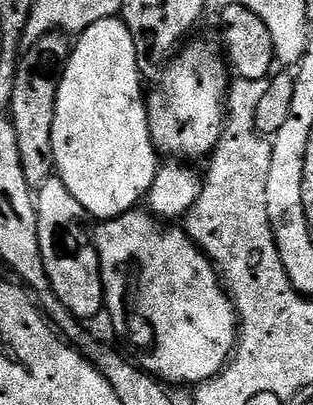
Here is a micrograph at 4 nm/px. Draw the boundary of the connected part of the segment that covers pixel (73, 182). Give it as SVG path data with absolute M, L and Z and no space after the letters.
M116 17L99 20L82 32L76 42L72 44L69 64L63 73L63 81L59 85L59 97L55 105L55 125L51 129L51 145L55 149L56 178L61 179L63 185L67 185L67 189L71 189L71 197L75 197L75 201L79 201L79 205L83 205L86 216L93 218L94 215L94 220L117 219L120 215L126 215L129 211L134 210L140 204L137 202L140 199L142 202L148 196L149 190L153 188L153 182L159 170L159 162L157 163L159 152L153 145L153 138L149 136L149 109L146 96L144 94L141 96L141 86L143 86L143 80L137 64L135 41L131 37L124 19Z

